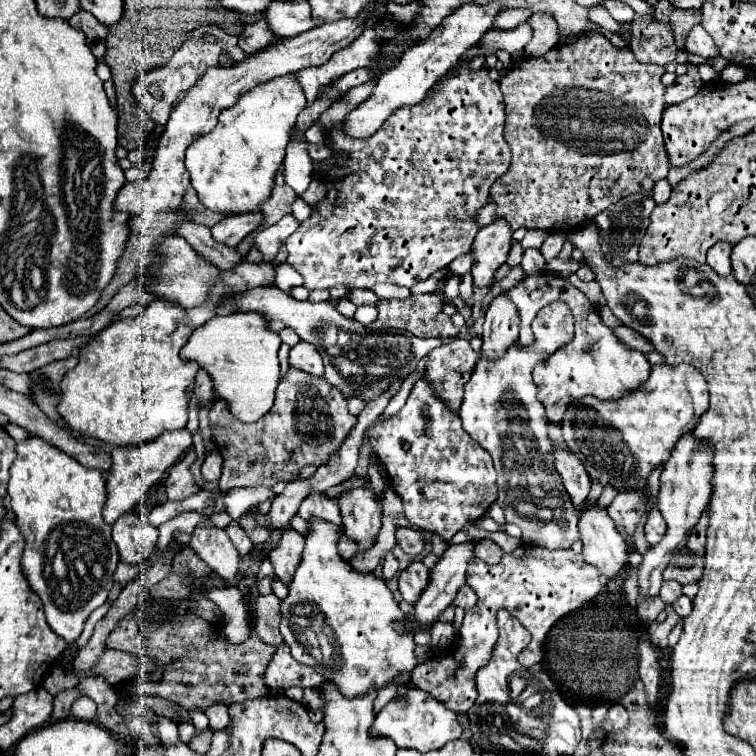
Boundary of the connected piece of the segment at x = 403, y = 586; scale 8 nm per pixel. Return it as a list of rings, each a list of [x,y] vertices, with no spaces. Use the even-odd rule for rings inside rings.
[[[422,562],[408,564],[408,568],[402,570],[398,578],[402,598],[410,604],[416,602],[418,594],[422,592],[422,586],[426,586],[426,578],[428,578],[428,568]]]

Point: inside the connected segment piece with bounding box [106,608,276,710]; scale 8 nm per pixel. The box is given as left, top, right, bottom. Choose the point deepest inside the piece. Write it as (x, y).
(200, 667)

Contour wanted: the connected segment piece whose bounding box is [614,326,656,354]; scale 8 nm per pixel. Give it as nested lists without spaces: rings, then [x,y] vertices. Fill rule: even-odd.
[[[620,326],[620,328],[616,328],[614,332],[616,332],[618,338],[622,338],[622,342],[624,342],[626,346],[630,346],[630,348],[636,348],[636,350],[640,350],[640,352],[644,352],[644,354],[656,350],[654,344],[648,342],[648,338],[644,338],[644,336],[638,334],[636,330],[630,330],[628,326]]]

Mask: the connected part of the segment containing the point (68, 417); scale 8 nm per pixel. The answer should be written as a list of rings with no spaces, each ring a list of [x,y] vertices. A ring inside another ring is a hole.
[[[164,298],[150,302],[150,306],[146,306],[146,310],[138,318],[120,318],[112,322],[108,328],[92,336],[86,346],[80,348],[78,364],[64,374],[58,412],[74,432],[116,446],[146,444],[164,430],[184,428],[188,422],[186,390],[194,384],[198,364],[194,360],[184,362],[178,352],[186,344],[190,334],[192,330],[190,324],[186,324],[186,308],[180,302]]]

